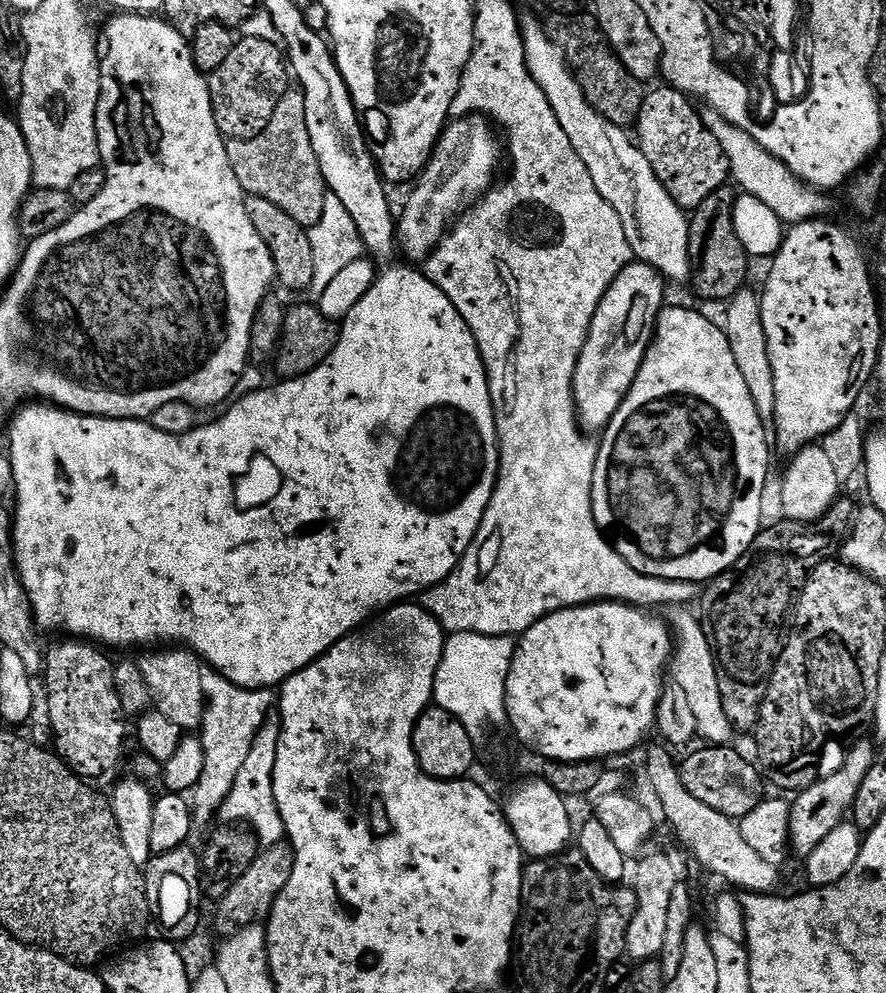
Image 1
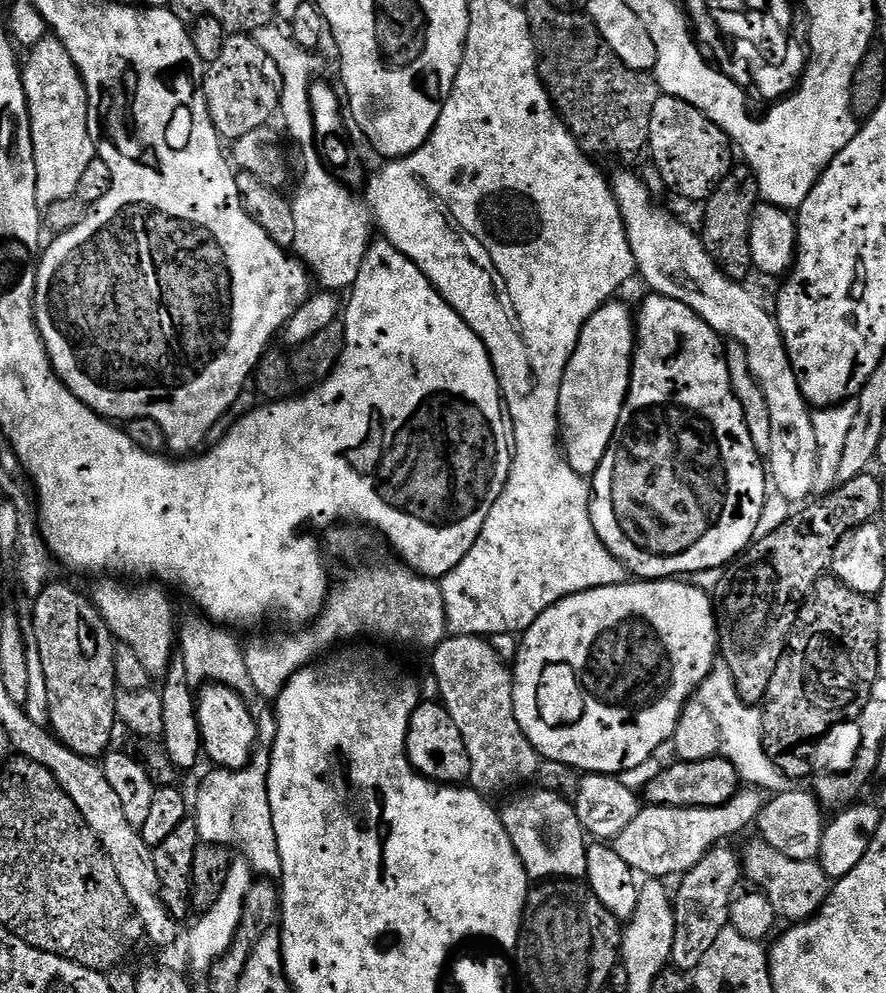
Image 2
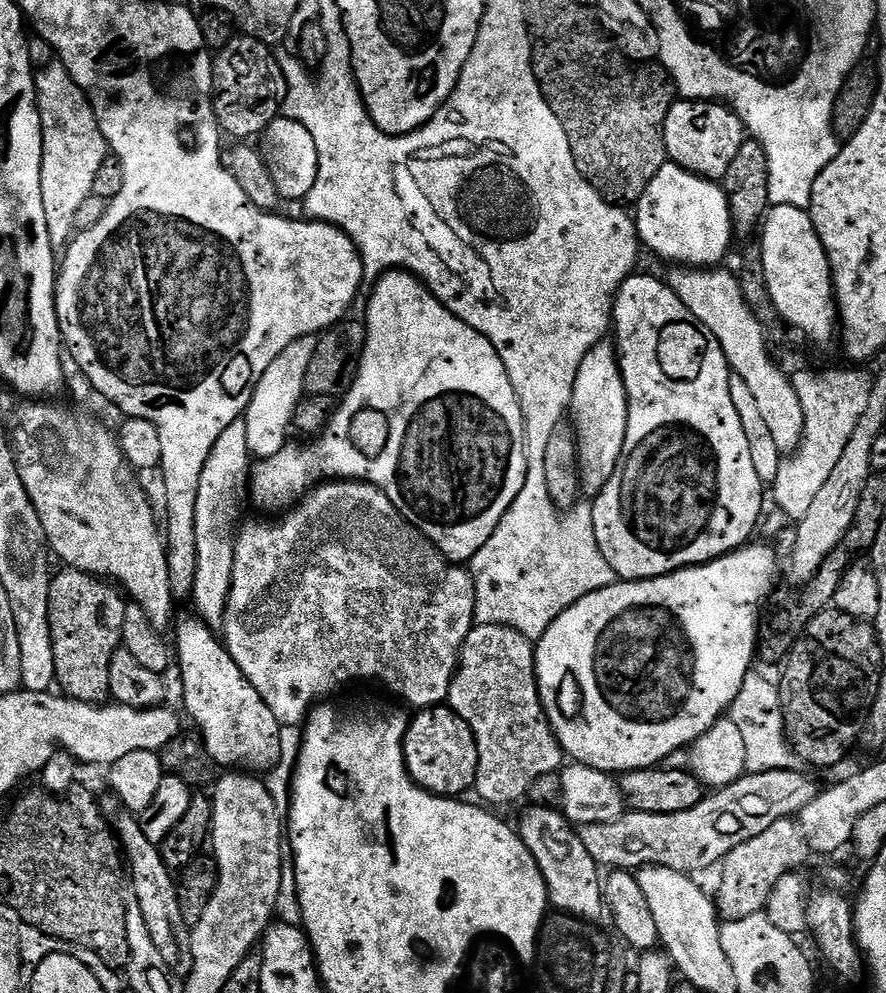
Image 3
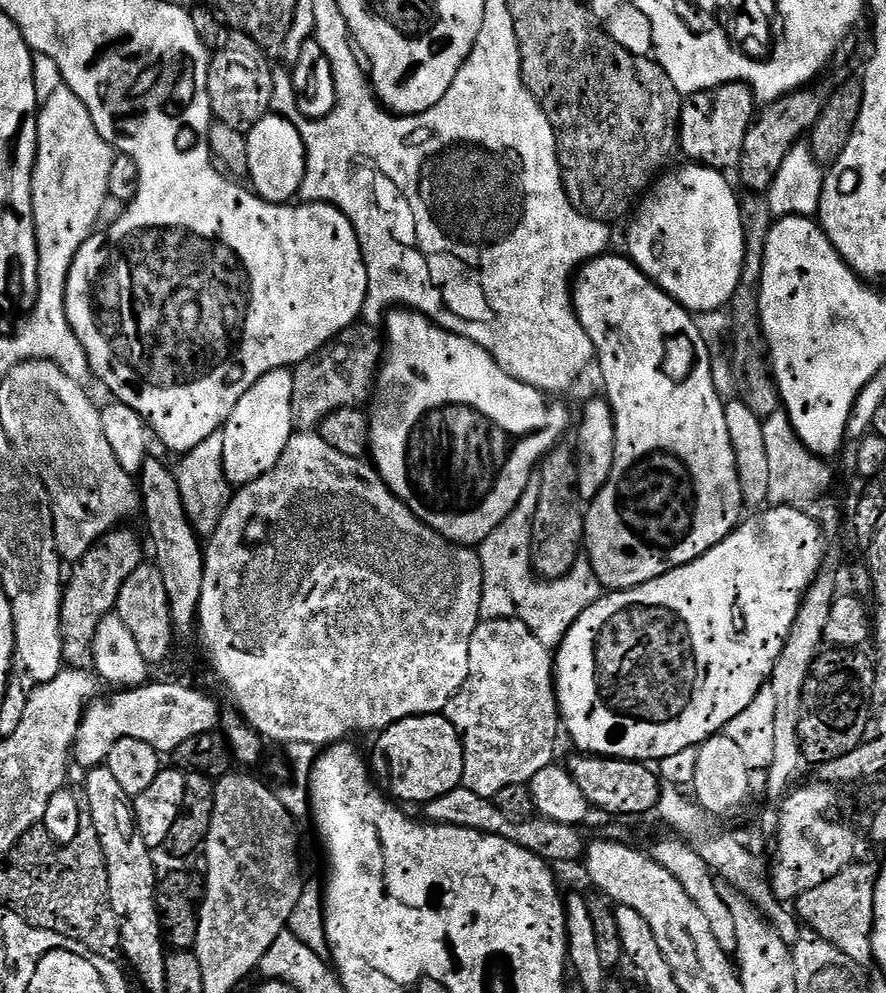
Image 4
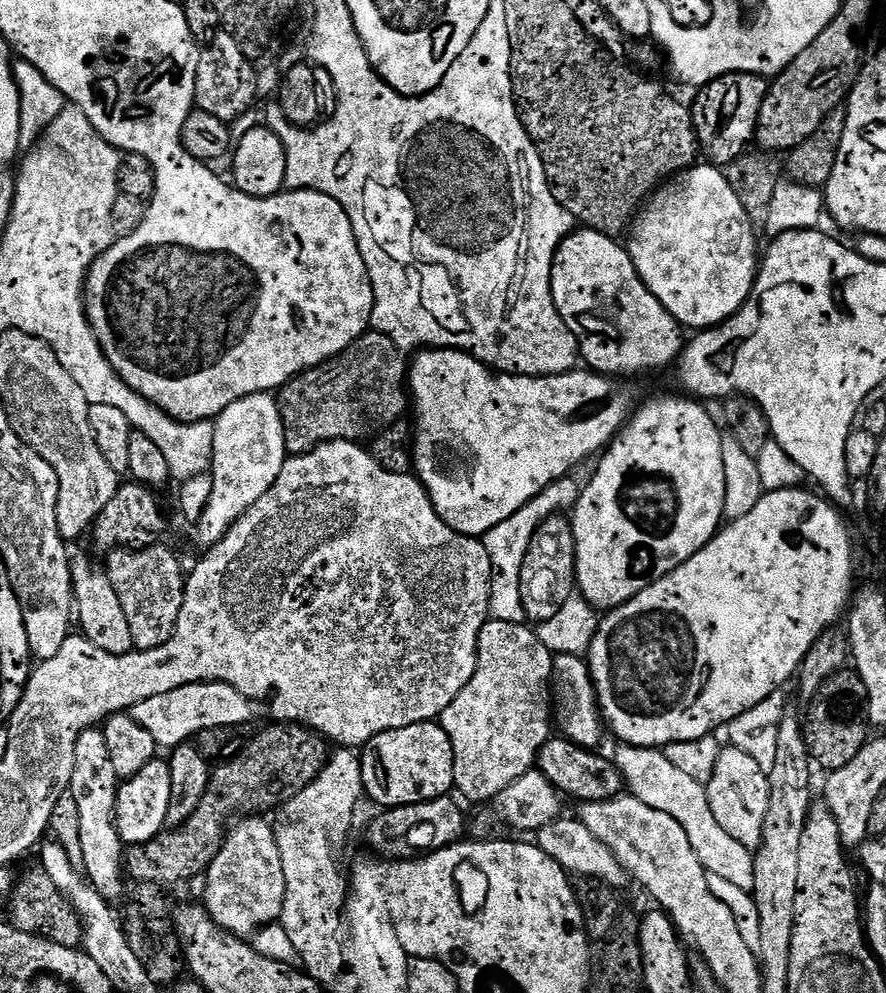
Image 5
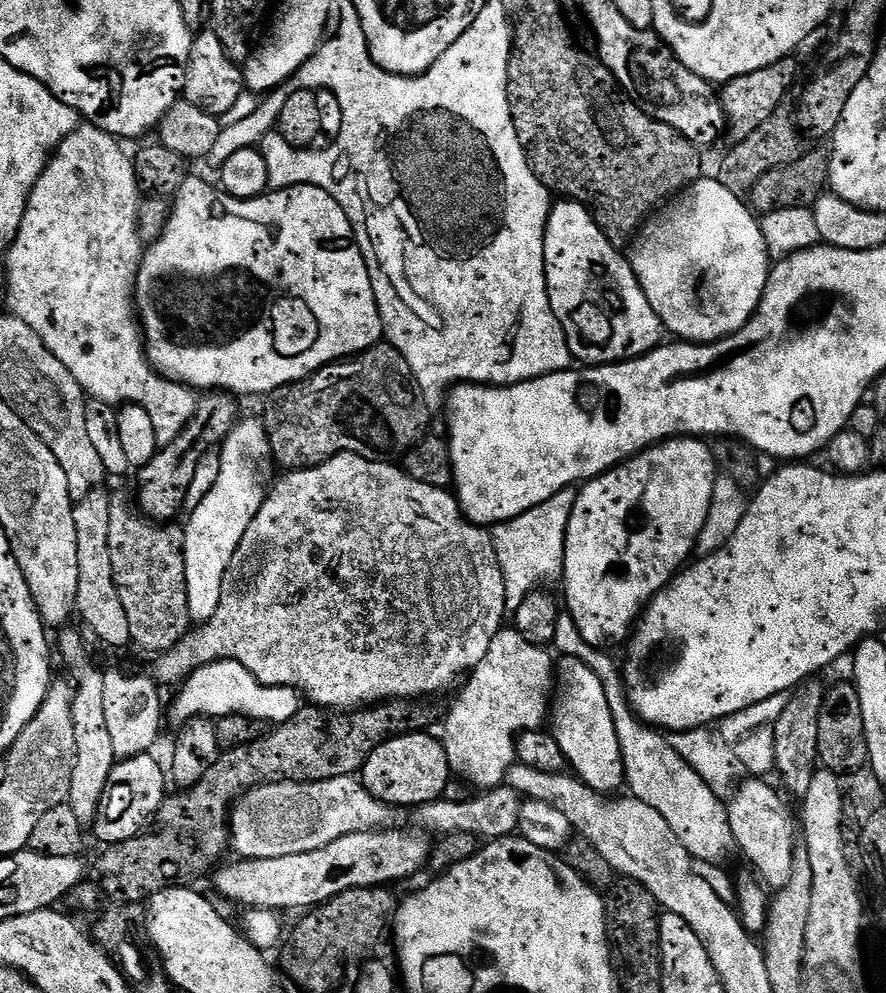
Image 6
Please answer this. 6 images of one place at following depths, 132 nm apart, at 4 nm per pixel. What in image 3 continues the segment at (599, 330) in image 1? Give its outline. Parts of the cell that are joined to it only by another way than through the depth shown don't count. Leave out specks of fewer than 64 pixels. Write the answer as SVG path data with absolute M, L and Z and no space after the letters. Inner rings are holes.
M611 343L595 344L582 358L570 409L570 423L576 429L576 453L580 459L580 491L595 498L610 482L610 474L618 466L622 446L626 442L628 399L615 347Z

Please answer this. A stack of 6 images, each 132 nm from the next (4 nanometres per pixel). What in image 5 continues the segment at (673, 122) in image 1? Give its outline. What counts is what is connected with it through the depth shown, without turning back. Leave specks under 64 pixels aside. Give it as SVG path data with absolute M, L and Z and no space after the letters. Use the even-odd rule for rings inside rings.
M738 72L731 76L719 76L717 80L711 80L697 91L700 93L697 94L696 101L691 101L690 111L700 151L707 163L713 166L727 166L749 151L748 143L751 145L755 141L758 114L768 93L768 85L769 81L765 77L754 76L751 72Z

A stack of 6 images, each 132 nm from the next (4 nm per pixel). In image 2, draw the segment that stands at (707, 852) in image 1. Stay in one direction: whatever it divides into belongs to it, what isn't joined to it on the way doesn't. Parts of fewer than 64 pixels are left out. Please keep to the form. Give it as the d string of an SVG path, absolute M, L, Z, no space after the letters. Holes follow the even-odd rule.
M763 839L756 841L742 852L742 872L749 885L763 892L764 897L774 906L777 917L781 921L799 922L816 915L832 892L833 881L828 879L826 870L816 860L799 860L786 858L786 854L778 854L774 846L765 844Z

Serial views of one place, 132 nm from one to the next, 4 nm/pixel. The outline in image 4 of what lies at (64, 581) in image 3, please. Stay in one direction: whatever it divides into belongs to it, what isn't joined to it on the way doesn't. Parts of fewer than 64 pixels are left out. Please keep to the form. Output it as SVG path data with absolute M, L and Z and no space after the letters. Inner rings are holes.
M121 526L107 532L80 561L71 565L72 577L67 577L64 585L60 615L62 650L67 667L85 670L92 668L94 634L98 624L102 618L115 613L118 594L126 578L130 578L130 574L134 574L134 570L138 570L138 566L145 563L145 560L146 548L140 545L139 534L131 532L128 526Z

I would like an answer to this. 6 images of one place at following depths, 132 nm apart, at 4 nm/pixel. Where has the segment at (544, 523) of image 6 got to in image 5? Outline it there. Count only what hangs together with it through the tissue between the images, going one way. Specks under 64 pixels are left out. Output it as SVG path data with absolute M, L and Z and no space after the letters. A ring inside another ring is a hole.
M567 476L555 480L550 487L542 490L542 494L538 494L529 504L522 506L522 510L518 510L510 518L506 518L506 522L494 526L494 530L490 530L482 538L492 563L491 619L514 622L515 624L525 623L526 617L522 606L522 598L520 597L522 562L526 558L534 534L540 531L545 519L557 514L567 513L576 507L576 500L580 496L582 486L580 482L577 483L573 478Z

